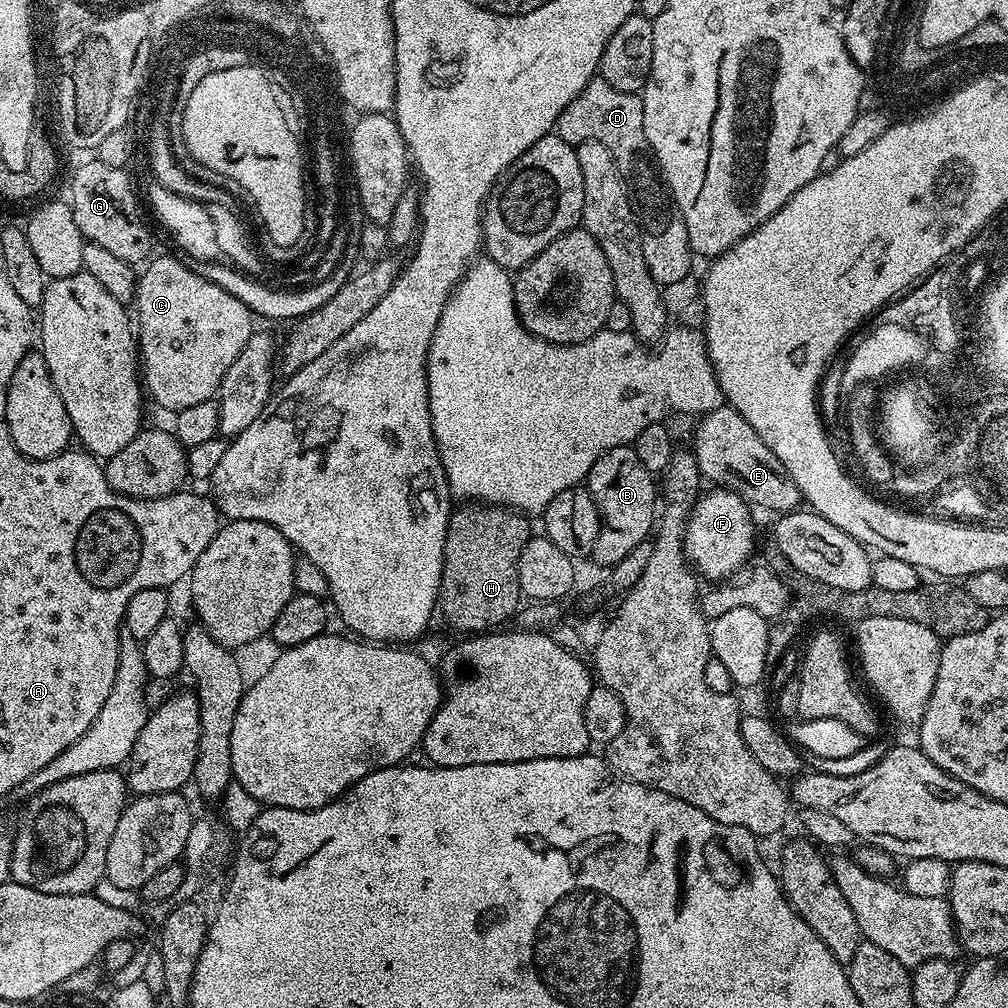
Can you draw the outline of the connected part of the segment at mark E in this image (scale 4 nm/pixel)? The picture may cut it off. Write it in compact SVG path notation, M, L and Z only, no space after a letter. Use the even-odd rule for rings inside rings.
M721 406L704 413L696 424L696 461L700 475L705 481L713 480L713 485L736 492L750 506L756 504L768 512L785 514L801 507L802 497L794 478L782 466L778 454L754 434L754 426L738 414L731 406Z

